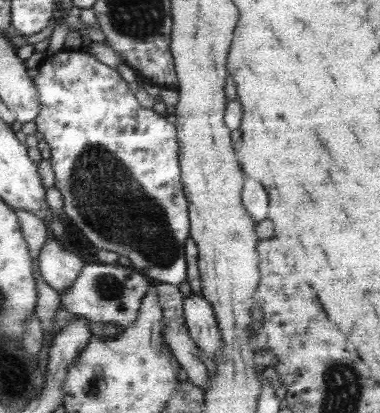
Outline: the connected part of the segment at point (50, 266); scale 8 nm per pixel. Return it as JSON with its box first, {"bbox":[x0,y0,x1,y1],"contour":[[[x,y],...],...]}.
{"bbox":[38,236,86,295],"contour":[[[49,236],[41,248],[38,266],[40,276],[61,295],[79,279],[86,264],[81,256],[65,250],[59,239]]]}

